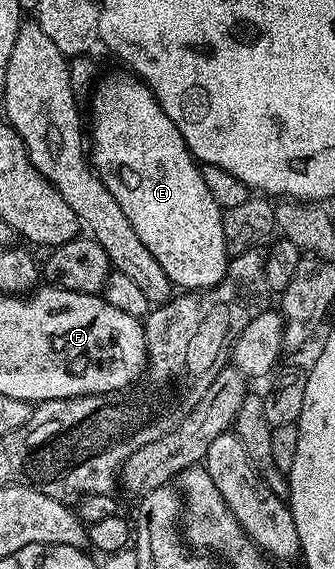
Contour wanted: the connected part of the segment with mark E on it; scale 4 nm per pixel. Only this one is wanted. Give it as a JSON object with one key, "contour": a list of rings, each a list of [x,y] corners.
{"contour":[[[131,73],[123,74],[127,75],[107,75],[94,84],[91,123],[89,119],[89,162],[105,189],[117,197],[117,205],[121,205],[125,217],[129,217],[129,225],[133,225],[137,237],[141,237],[141,245],[157,257],[157,265],[165,269],[176,288],[190,293],[216,287],[225,277],[229,262],[223,232],[224,208],[213,201],[200,164],[185,145],[185,137],[181,137],[177,125],[173,125],[165,109],[161,109],[155,94],[142,79]]]}

